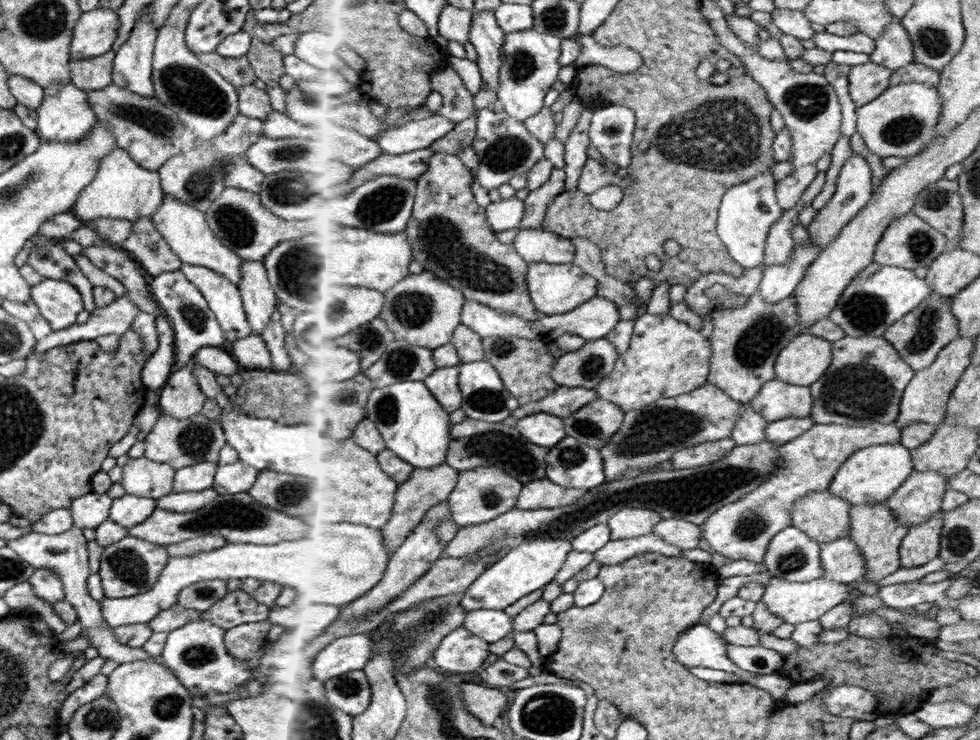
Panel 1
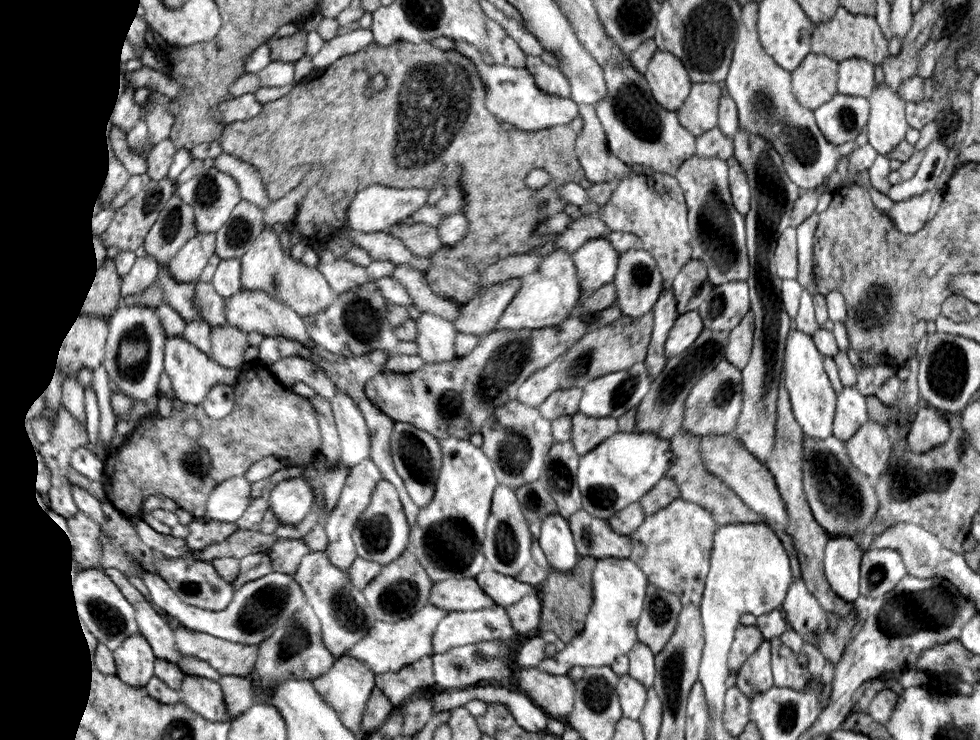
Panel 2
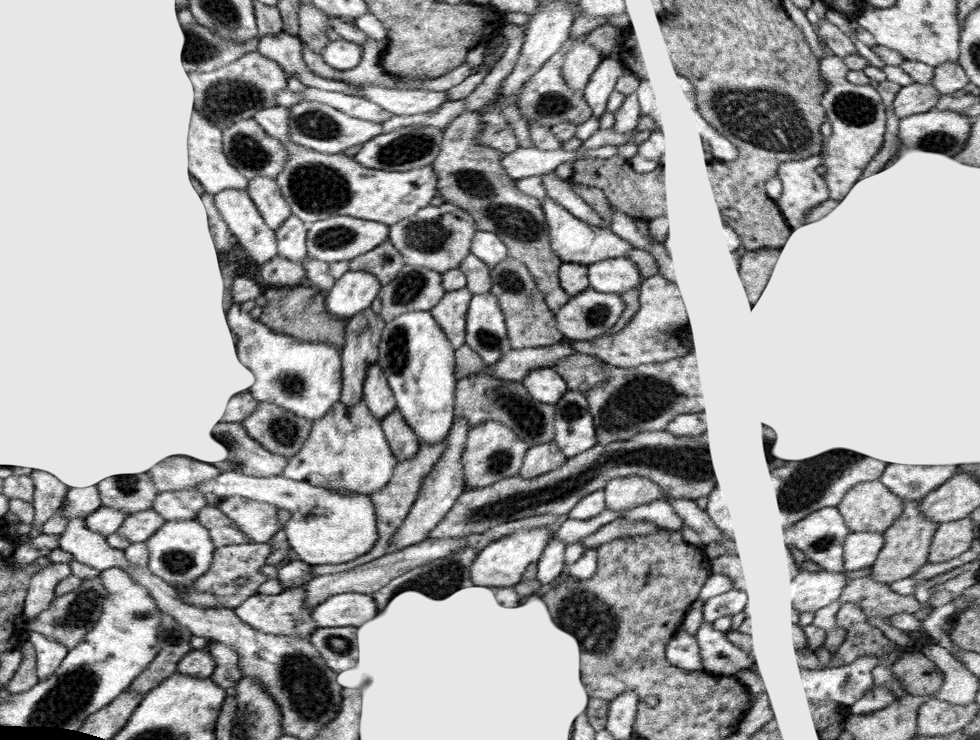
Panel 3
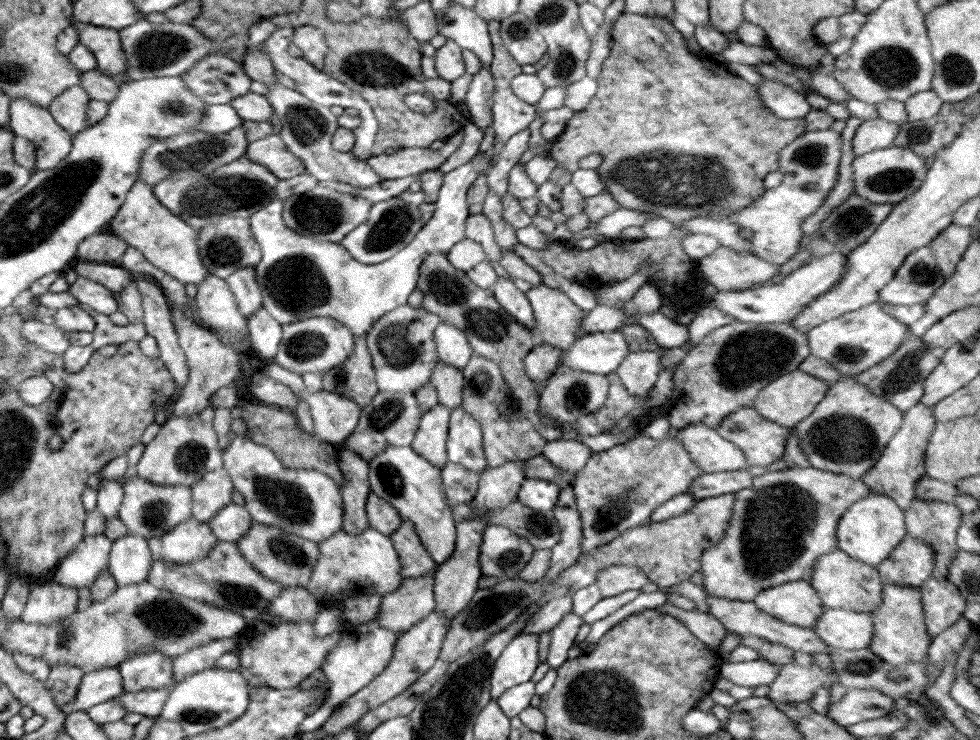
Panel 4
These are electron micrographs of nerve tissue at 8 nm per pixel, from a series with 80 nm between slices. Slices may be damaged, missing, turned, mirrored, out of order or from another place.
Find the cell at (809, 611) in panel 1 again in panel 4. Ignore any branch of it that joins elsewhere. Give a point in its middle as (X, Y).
(797, 684)

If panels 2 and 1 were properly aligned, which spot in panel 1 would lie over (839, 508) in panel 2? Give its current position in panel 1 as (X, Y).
(404, 637)

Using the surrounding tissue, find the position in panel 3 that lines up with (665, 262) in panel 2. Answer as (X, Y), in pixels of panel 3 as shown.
(610, 342)

